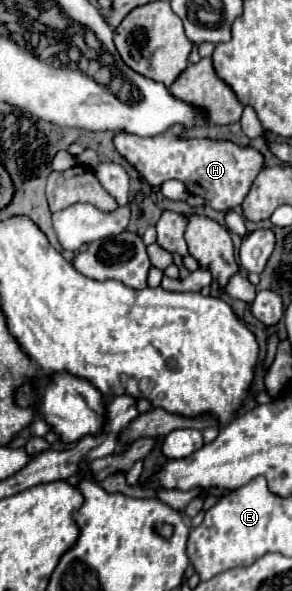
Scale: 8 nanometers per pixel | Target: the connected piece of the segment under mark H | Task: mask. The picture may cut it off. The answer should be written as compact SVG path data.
M174 124L166 132L150 138L134 136L130 132L116 132L114 146L152 186L160 186L162 182L176 178L186 184L190 194L202 196L214 210L228 212L240 206L246 192L250 192L250 184L264 168L264 156L256 148L238 146L230 140L184 138L182 134L182 124Z

